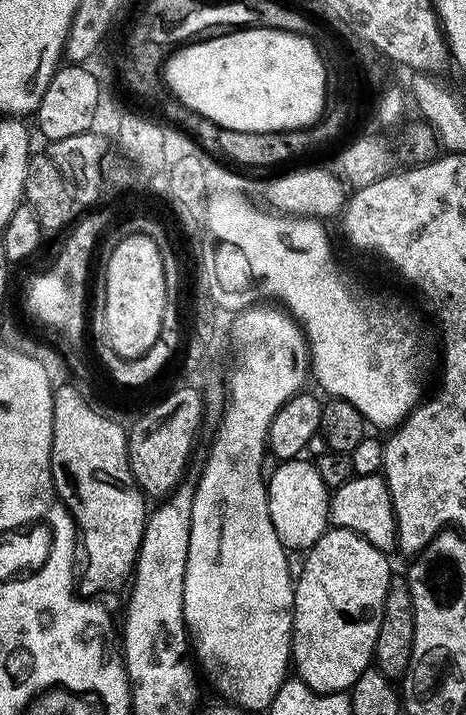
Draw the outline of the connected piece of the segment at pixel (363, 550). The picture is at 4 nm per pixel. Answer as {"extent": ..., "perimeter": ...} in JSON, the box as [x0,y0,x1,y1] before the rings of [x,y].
{"extent":[291,526,394,692],"perimeter":[[[335,526],[329,527],[328,531],[322,534],[322,538],[318,538],[318,542],[314,542],[314,546],[307,549],[305,556],[308,557],[304,560],[304,569],[298,572],[294,580],[291,663],[294,665],[295,675],[302,682],[306,682],[306,686],[310,686],[310,690],[315,692],[348,692],[352,684],[358,682],[358,674],[362,674],[373,663],[376,654],[376,643],[378,642],[378,626],[382,622],[382,610],[386,602],[386,590],[389,582],[392,581],[394,569],[388,565],[389,557],[386,553],[374,546],[370,546],[370,542],[366,542],[366,538],[362,538],[345,528]]]}

